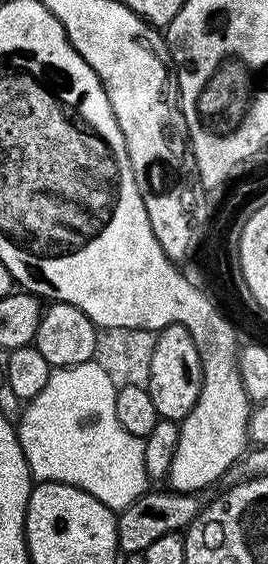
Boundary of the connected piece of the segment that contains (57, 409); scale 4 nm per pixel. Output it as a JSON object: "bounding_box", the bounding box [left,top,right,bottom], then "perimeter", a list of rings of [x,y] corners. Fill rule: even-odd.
{"bounding_box":[16,361,147,512],"perimeter":[[[96,361],[84,362],[78,366],[62,366],[50,373],[47,384],[39,396],[24,403],[25,411],[21,414],[21,423],[16,423],[17,438],[25,453],[34,479],[43,482],[62,482],[71,484],[107,504],[114,512],[125,510],[138,497],[146,493],[147,475],[144,468],[144,446],[140,438],[131,436],[115,412],[117,387]]]}

